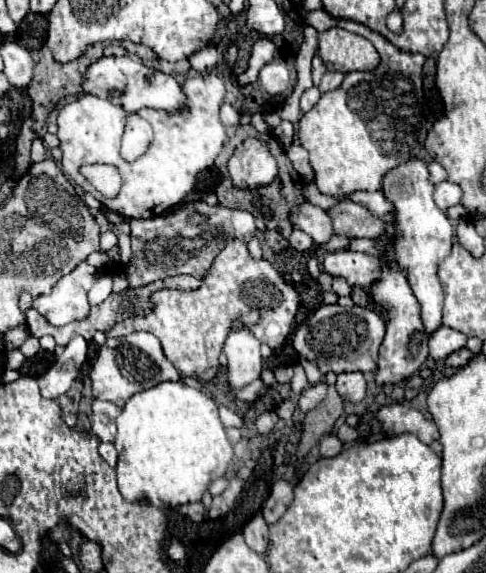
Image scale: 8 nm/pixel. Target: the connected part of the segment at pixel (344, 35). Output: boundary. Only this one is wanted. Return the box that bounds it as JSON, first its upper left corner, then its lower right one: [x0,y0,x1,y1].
[317,28,379,72]

